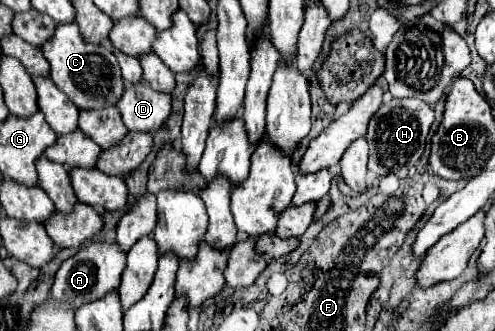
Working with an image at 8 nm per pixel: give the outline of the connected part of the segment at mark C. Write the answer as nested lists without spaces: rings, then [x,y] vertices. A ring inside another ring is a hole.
[[[77,23],[57,25],[53,41],[43,47],[43,55],[51,65],[53,83],[79,107],[79,109],[103,109],[115,107],[119,97],[123,97],[125,81],[121,77],[121,67],[111,49],[103,45],[93,45],[83,41]]]

